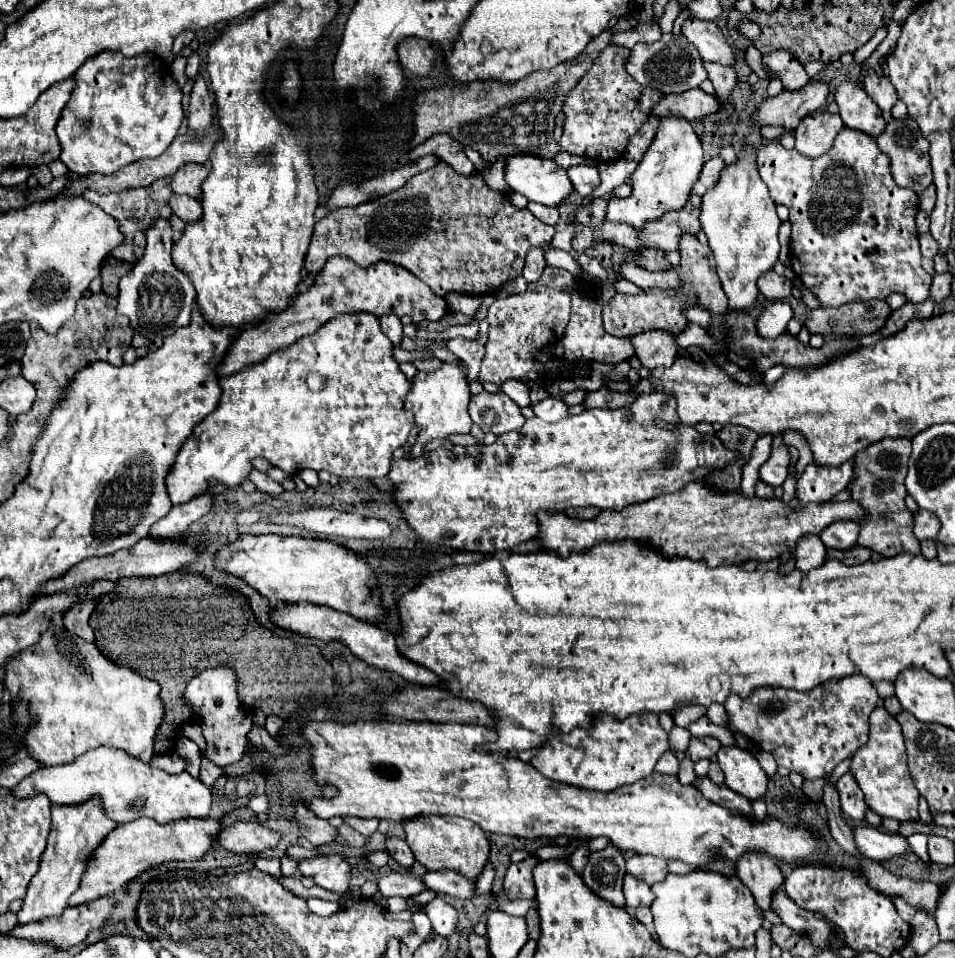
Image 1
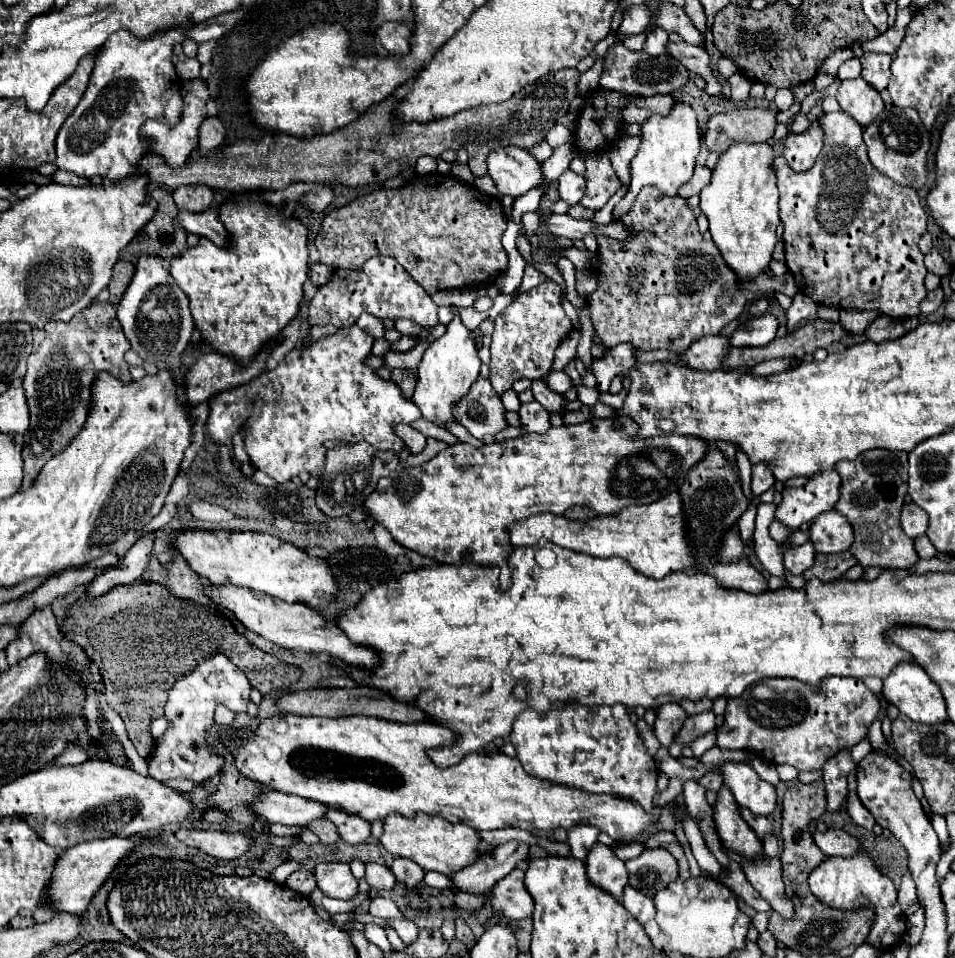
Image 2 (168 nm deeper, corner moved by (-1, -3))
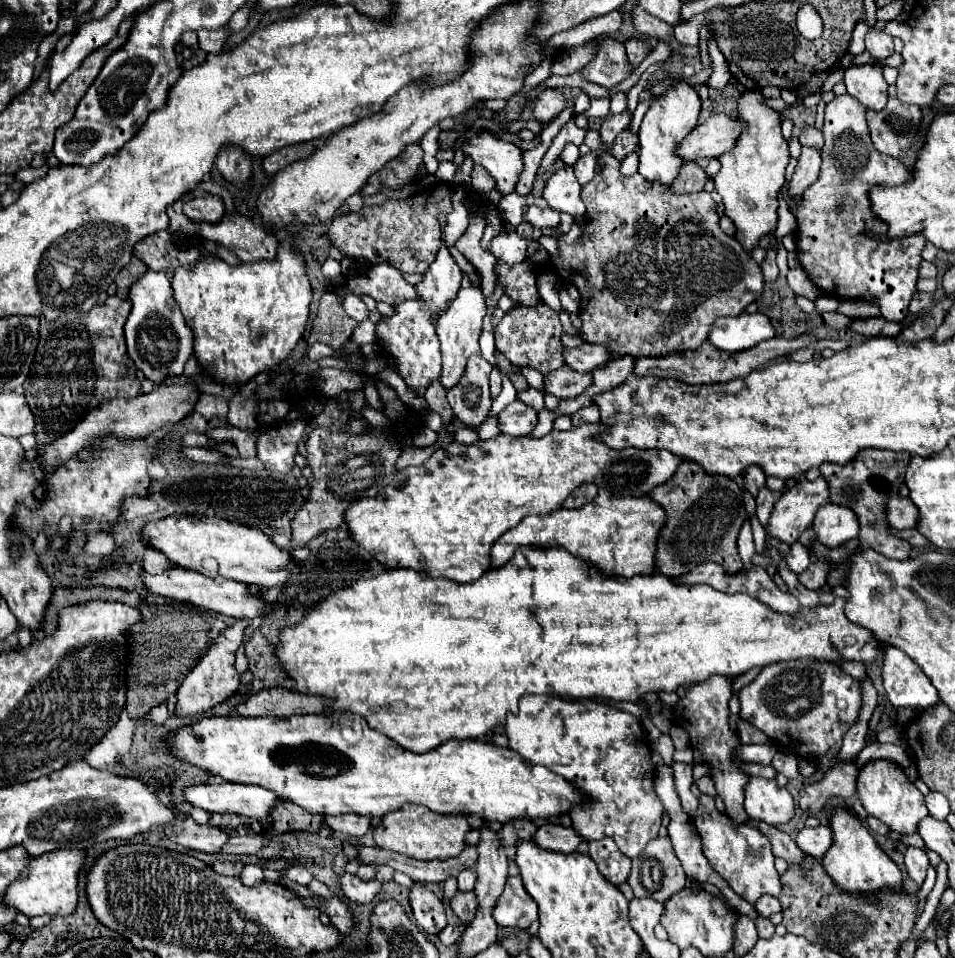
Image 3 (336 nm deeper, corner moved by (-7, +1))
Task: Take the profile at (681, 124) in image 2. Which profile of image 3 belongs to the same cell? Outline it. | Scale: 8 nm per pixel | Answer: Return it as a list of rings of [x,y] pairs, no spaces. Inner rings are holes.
[[[686,82],[672,84],[662,96],[652,100],[652,104],[642,120],[642,126],[638,130],[638,138],[640,138],[640,168],[638,168],[638,172],[646,180],[670,184],[678,176],[682,160],[676,156],[674,150],[680,144],[680,140],[684,136],[688,136],[688,132],[692,132],[692,128],[696,126],[700,106],[702,106],[702,100],[700,100],[698,92]]]

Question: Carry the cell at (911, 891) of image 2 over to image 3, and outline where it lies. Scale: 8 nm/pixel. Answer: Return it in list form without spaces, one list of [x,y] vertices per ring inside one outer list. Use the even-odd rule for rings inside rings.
[[[908,846],[906,856],[904,856],[904,862],[906,862],[906,870],[908,870],[910,878],[912,878],[916,884],[922,884],[924,878],[926,878],[926,870],[928,870],[928,866],[930,866],[926,852],[924,852],[922,848]]]

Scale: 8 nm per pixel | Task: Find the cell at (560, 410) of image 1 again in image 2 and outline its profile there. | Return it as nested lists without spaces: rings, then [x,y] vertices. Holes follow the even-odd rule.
[[[536,400],[530,404],[522,404],[518,414],[522,414],[522,422],[524,422],[526,432],[544,434],[550,428],[550,412]]]

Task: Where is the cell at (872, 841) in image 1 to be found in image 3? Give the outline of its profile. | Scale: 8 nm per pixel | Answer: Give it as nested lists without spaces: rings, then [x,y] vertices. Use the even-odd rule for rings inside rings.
[[[828,826],[802,828],[796,836],[796,844],[804,854],[810,854],[816,860],[822,860],[822,856],[832,844],[832,830]]]

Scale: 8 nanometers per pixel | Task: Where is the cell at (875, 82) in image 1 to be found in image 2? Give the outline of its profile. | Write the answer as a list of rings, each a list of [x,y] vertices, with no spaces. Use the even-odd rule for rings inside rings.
[[[866,52],[866,54],[862,54],[860,62],[862,62],[862,78],[878,92],[886,90],[888,80],[890,80],[890,62],[892,62],[892,58],[888,54]]]

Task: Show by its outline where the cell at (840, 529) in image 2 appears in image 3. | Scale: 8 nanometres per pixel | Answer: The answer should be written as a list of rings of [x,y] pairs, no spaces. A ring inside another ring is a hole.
[[[828,502],[816,512],[814,530],[820,544],[828,548],[838,548],[844,542],[856,538],[860,528],[858,528],[856,514],[850,508]]]

